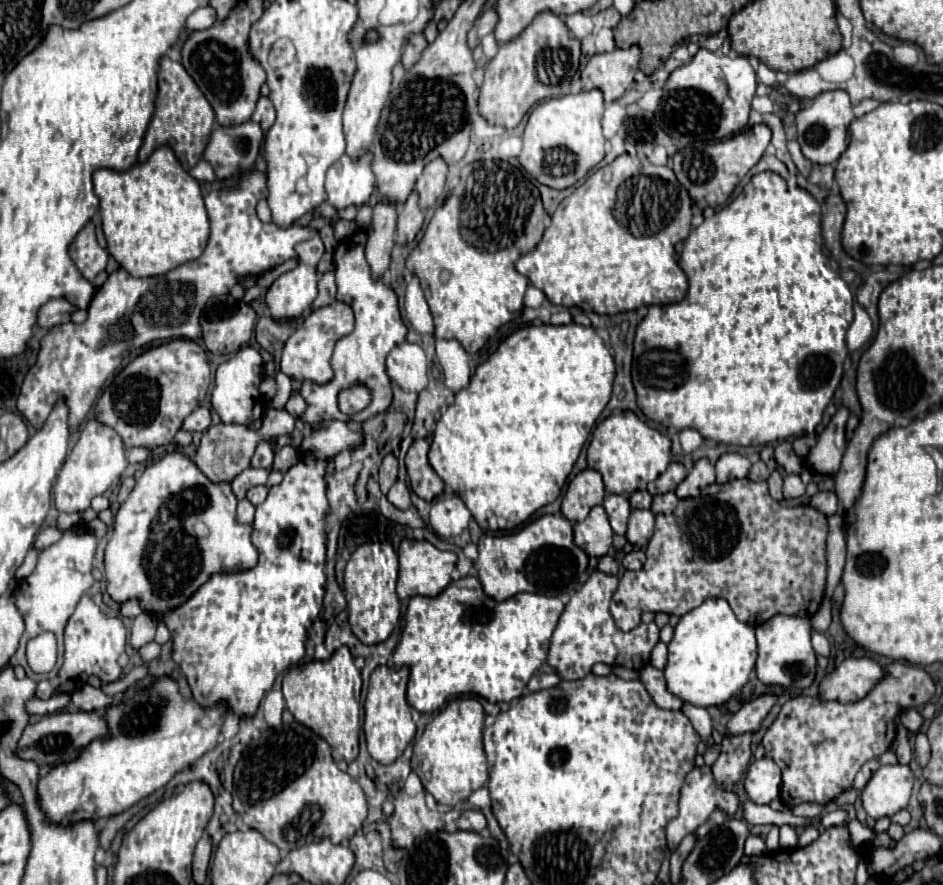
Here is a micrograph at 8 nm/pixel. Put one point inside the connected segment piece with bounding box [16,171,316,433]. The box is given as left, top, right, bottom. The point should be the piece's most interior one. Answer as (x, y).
(125, 314)

